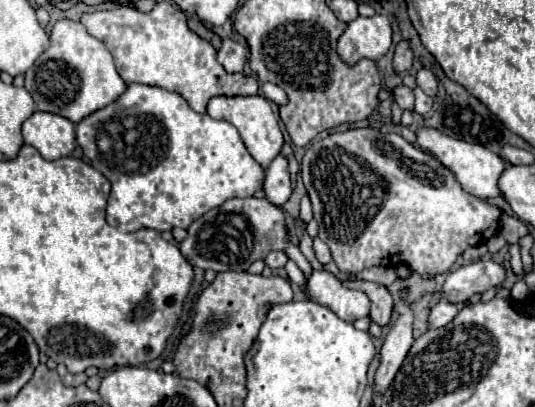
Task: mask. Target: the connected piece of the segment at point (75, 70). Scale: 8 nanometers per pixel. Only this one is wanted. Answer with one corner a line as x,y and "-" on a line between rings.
62,19
52,27
50,47
36,59
24,77
24,87
32,95
38,111
62,115
74,125
96,109
116,101
126,89
126,83
114,69
114,61
106,45
92,37
82,23
70,19

